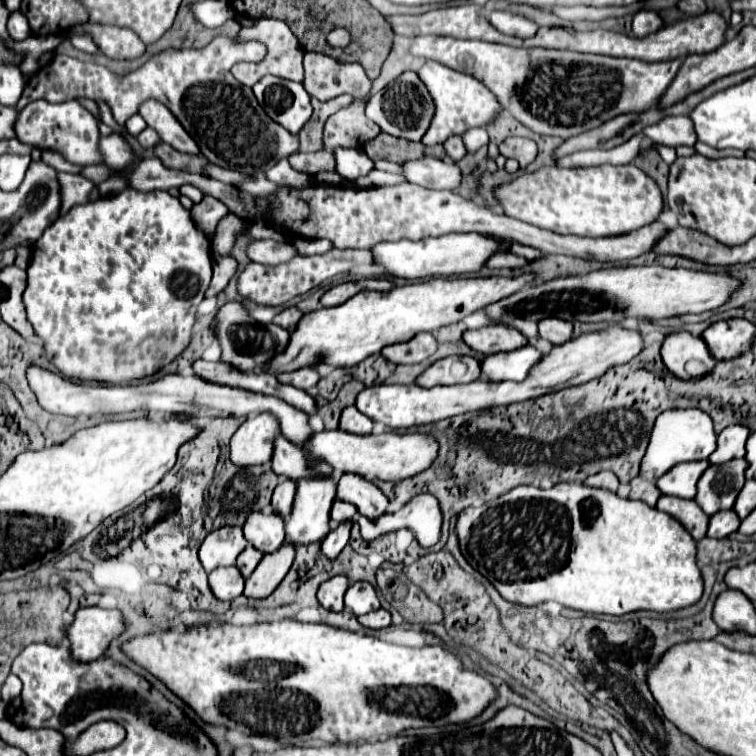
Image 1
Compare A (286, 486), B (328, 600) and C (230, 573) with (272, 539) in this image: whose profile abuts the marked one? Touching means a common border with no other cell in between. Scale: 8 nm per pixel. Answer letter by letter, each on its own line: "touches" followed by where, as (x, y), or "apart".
A: touches (278, 513)
B: apart
C: apart

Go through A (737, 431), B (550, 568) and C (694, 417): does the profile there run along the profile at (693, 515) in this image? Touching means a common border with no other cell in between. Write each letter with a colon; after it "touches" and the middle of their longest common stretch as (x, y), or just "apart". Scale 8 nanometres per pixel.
A: apart
B: touches (676, 521)
C: apart

